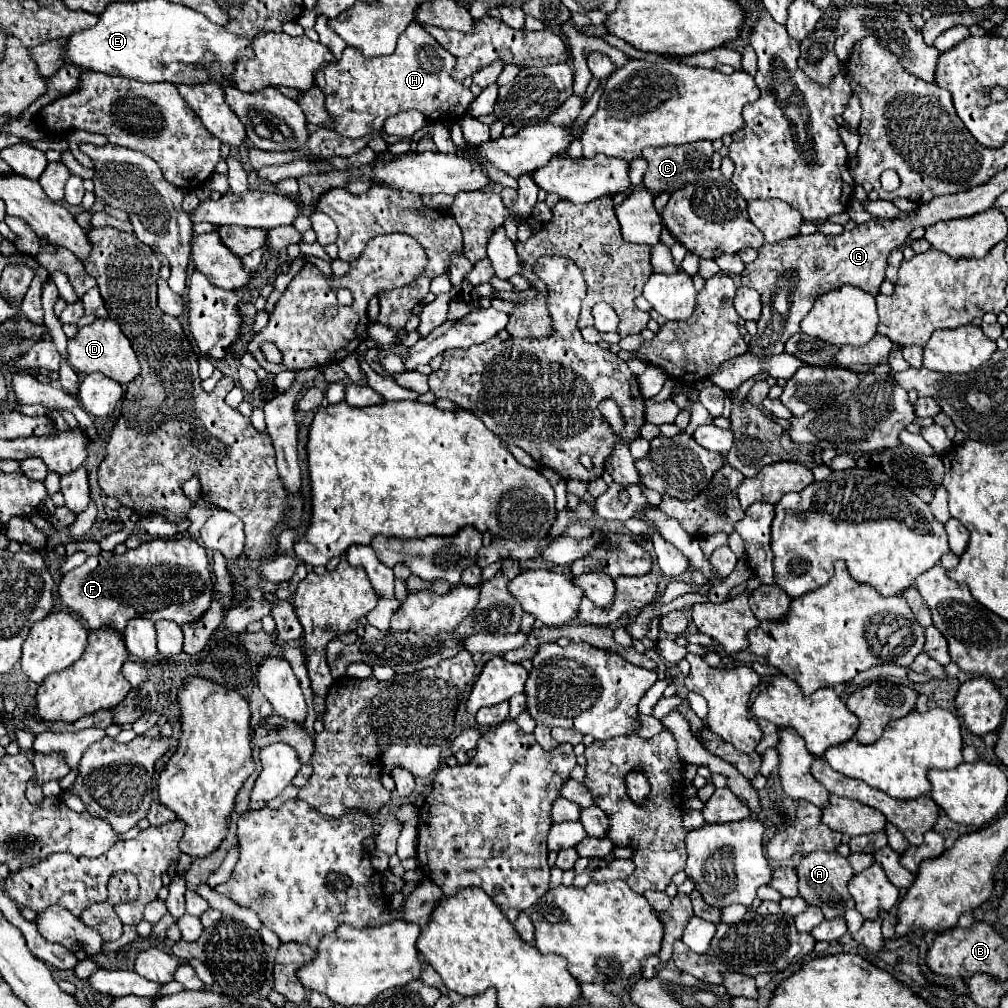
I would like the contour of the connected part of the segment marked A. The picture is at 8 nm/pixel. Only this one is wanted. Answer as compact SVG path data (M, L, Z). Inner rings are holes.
M813 851L801 859L797 865L799 875L799 895L813 907L819 907L825 915L825 919L843 917L847 909L855 907L853 897L849 895L849 879L853 879L853 869L845 857L841 857L837 851Z

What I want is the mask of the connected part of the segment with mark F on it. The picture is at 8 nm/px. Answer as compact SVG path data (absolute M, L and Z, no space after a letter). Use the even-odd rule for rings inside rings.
M149 539L115 559L87 557L81 567L65 573L57 597L77 613L89 629L115 623L123 631L133 617L151 621L171 619L177 625L197 621L211 605L211 573L207 569L207 553L195 539Z

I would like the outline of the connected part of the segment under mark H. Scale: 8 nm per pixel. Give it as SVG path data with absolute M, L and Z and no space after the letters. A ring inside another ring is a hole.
M411 21L405 33L401 33L393 55L363 59L355 47L347 47L339 61L329 63L323 69L325 109L335 119L333 129L343 137L357 139L377 133L387 117L409 109L421 111L429 121L455 121L451 119L455 115L461 119L475 97L459 81L449 77L453 65L455 57L445 51L417 21Z

